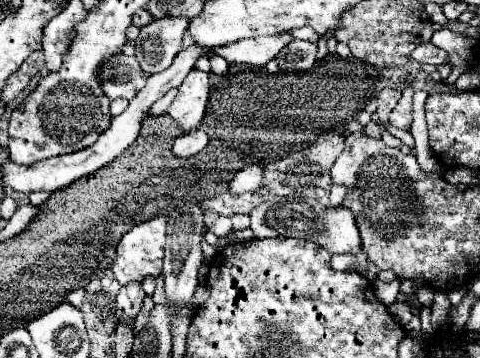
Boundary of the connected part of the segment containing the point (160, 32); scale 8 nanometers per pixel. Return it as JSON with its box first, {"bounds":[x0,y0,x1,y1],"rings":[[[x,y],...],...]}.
{"bounds":[135,17,189,73],"rings":[[[163,17],[141,27],[135,39],[135,57],[145,73],[161,73],[171,65],[181,51],[187,23],[189,19],[183,17]]]}

